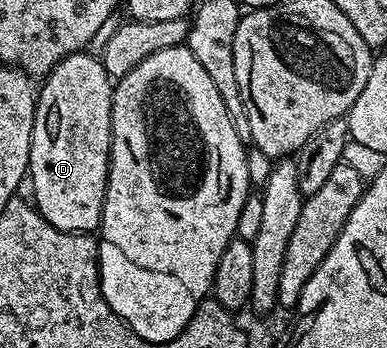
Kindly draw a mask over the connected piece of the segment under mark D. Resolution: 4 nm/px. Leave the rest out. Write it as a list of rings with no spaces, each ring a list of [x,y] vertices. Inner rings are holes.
[[[87,51],[69,54],[42,78],[35,98],[33,135],[29,143],[27,172],[33,204],[49,224],[66,233],[94,234],[99,229],[109,171],[113,79],[105,71],[102,60],[89,54]]]

